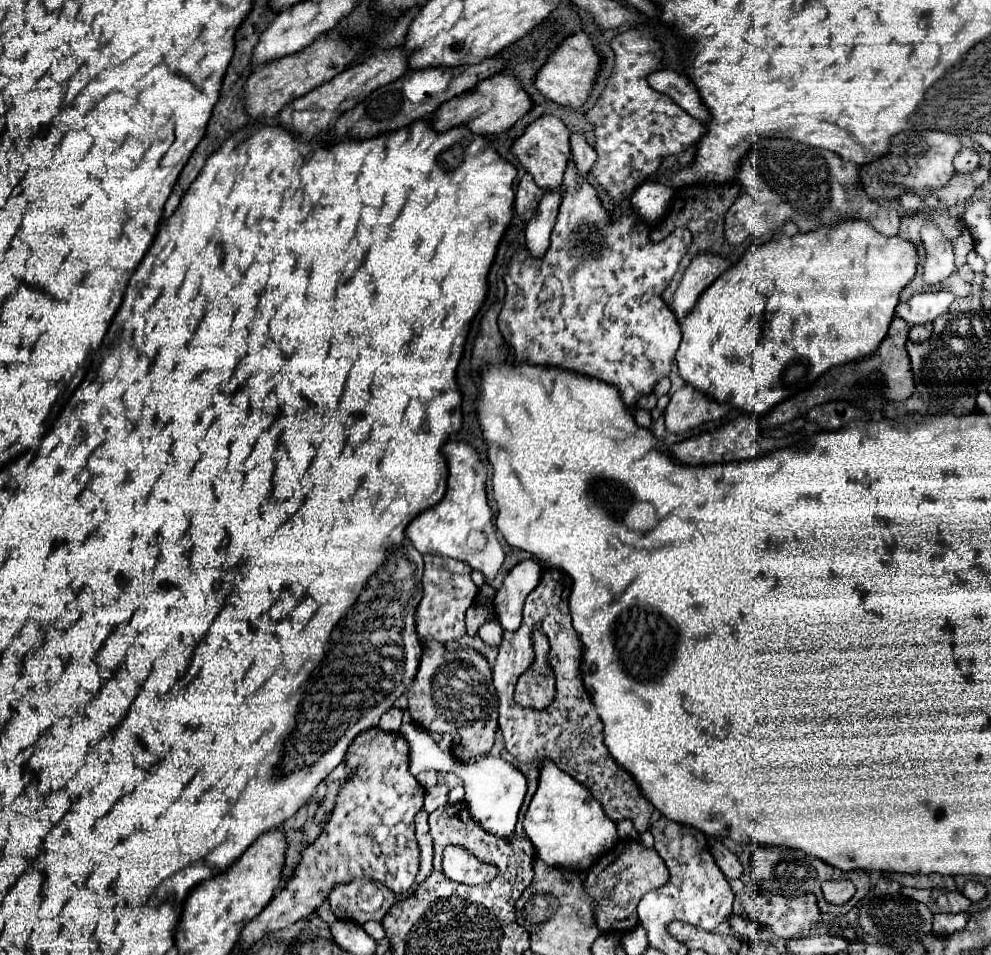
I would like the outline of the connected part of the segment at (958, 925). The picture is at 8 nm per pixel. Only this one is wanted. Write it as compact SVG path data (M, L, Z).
M935 914L933 920L933 934L949 936L957 930L963 930L967 924L969 914Z

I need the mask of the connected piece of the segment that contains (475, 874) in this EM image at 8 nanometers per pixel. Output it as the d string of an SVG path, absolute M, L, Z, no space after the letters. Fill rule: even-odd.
M447 846L443 852L443 872L463 884L481 884L481 880L491 880L497 876L493 864L481 862L463 846Z

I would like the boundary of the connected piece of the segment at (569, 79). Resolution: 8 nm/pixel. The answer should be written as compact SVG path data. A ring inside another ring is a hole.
M583 32L573 34L573 36L565 38L563 44L559 44L557 50L547 58L547 62L537 70L535 88L545 98L549 98L561 106L579 108L589 98L589 92L591 92L595 78L597 78L597 72L599 72L599 62L601 62L601 58L597 56L589 36Z

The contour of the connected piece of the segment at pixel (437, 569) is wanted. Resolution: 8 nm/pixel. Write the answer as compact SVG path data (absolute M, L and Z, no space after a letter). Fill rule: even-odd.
M423 556L425 560L425 574L423 574L423 598L417 606L415 624L419 630L419 638L431 636L439 642L457 640L465 634L465 612L473 604L477 596L477 586L469 578L471 568L463 562L451 558L437 558L437 556Z

